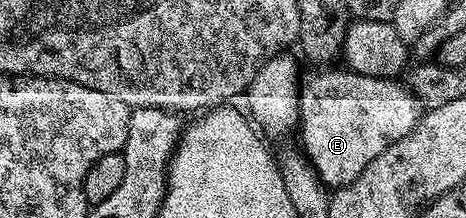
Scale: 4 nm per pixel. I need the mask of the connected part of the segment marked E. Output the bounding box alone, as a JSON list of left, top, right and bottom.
[299,67,423,187]

